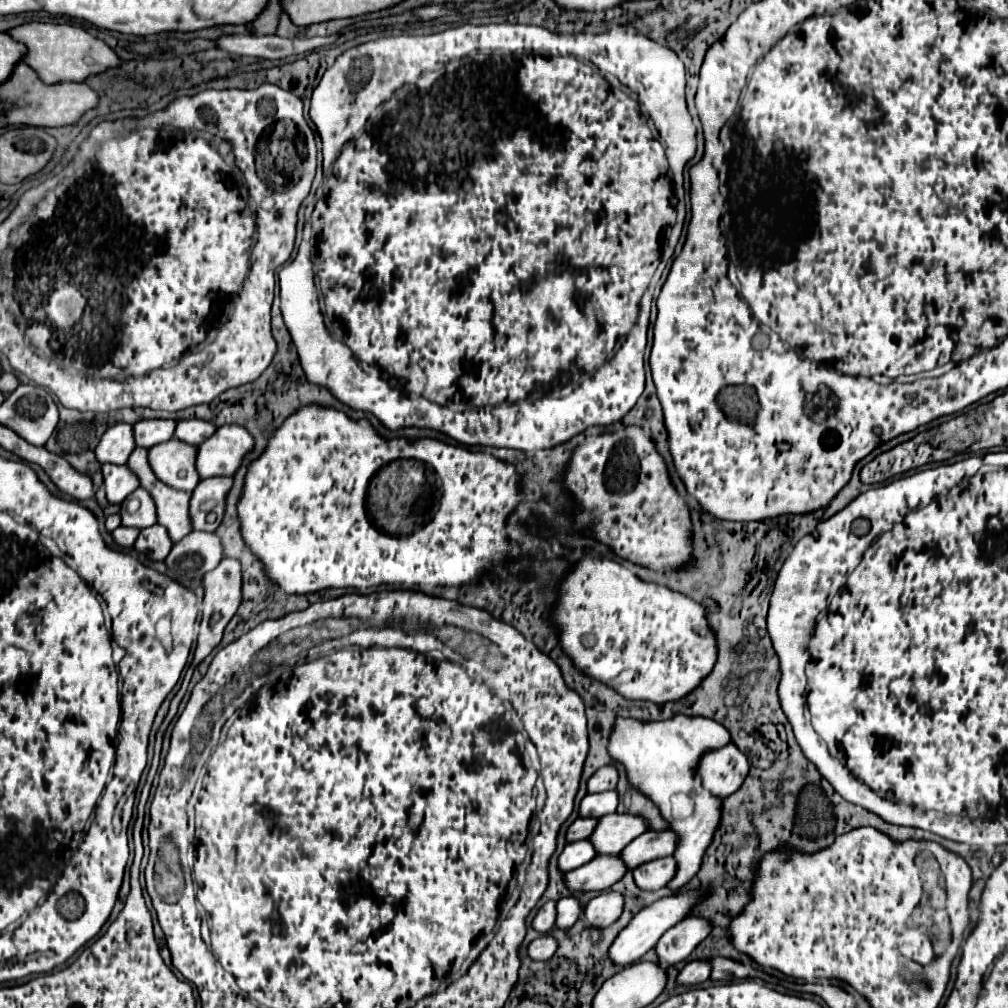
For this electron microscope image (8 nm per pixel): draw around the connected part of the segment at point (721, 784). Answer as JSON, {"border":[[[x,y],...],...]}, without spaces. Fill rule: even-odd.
{"border":[[[728,744],[722,750],[708,752],[702,758],[698,776],[704,782],[704,788],[708,788],[716,796],[726,798],[742,786],[748,770],[748,758],[734,744]]]}

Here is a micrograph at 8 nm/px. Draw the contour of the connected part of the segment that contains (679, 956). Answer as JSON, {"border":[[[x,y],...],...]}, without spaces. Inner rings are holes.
{"border":[[[684,918],[676,926],[672,926],[656,944],[658,960],[662,964],[674,966],[682,960],[686,960],[692,950],[712,932],[712,926],[704,922],[704,918]]]}

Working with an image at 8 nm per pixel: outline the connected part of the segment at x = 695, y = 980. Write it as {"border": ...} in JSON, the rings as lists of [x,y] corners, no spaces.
{"border":[[[694,960],[684,966],[684,970],[678,974],[678,984],[700,984],[710,978],[710,960]]]}

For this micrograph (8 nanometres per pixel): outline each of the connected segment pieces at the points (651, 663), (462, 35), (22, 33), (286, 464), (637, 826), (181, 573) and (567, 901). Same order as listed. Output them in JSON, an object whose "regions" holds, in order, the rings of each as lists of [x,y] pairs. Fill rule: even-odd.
{"regions":[[[[584,552],[562,582],[552,622],[560,630],[562,650],[572,662],[584,674],[602,680],[630,700],[648,700],[654,704],[676,702],[696,690],[716,662],[716,636],[706,620],[706,610],[698,602],[662,584],[642,582],[618,562],[602,560],[592,552]]],[[[464,24],[432,36],[380,38],[338,56],[314,88],[310,102],[310,120],[322,138],[323,172],[325,176],[332,172],[326,182],[326,202],[318,202],[312,212],[316,266],[312,266],[310,248],[300,244],[296,258],[278,274],[282,316],[308,382],[330,390],[352,410],[374,414],[388,430],[430,428],[464,446],[532,452],[558,446],[588,426],[618,422],[644,392],[644,350],[652,301],[640,298],[662,260],[666,240],[671,249],[678,243],[686,216],[683,170],[696,154],[696,126],[686,108],[684,88],[684,64],[670,48],[626,32],[554,34],[542,26]],[[318,268],[322,268],[324,312],[318,302]]],[[[30,22],[24,26],[18,26],[8,32],[14,40],[28,46],[28,54],[24,62],[32,66],[40,78],[46,84],[58,84],[58,82],[86,82],[88,76],[102,74],[110,68],[122,66],[122,58],[100,38],[88,34],[80,26],[70,24],[42,24],[42,22]]],[[[304,406],[272,434],[264,454],[250,466],[238,504],[238,518],[244,540],[286,594],[308,594],[326,588],[366,590],[380,584],[462,586],[480,578],[488,566],[502,566],[508,562],[514,546],[504,536],[504,522],[514,506],[528,500],[518,484],[520,476],[514,466],[500,462],[490,454],[468,452],[460,446],[448,446],[440,440],[428,438],[414,444],[404,442],[404,438],[384,440],[376,434],[368,420],[354,422],[334,408]],[[400,458],[412,458],[424,464],[424,478],[428,474],[428,492],[424,488],[424,494],[412,496],[414,502],[410,504],[410,510],[400,510],[400,530],[396,516],[392,530],[384,524],[380,526],[368,508],[364,516],[364,506],[368,502],[370,478],[388,462]],[[432,492],[436,492],[434,500],[430,496]],[[428,502],[434,502],[438,508],[428,508]]],[[[606,814],[600,818],[590,842],[598,854],[620,854],[628,842],[648,832],[648,822],[636,814]]],[[[190,532],[170,550],[166,564],[168,572],[180,580],[190,582],[194,578],[202,578],[206,572],[214,570],[224,558],[222,542],[218,534],[212,532]]],[[[566,896],[558,900],[558,916],[556,916],[556,926],[558,928],[572,928],[574,922],[582,916],[584,904],[576,896]]]]}

